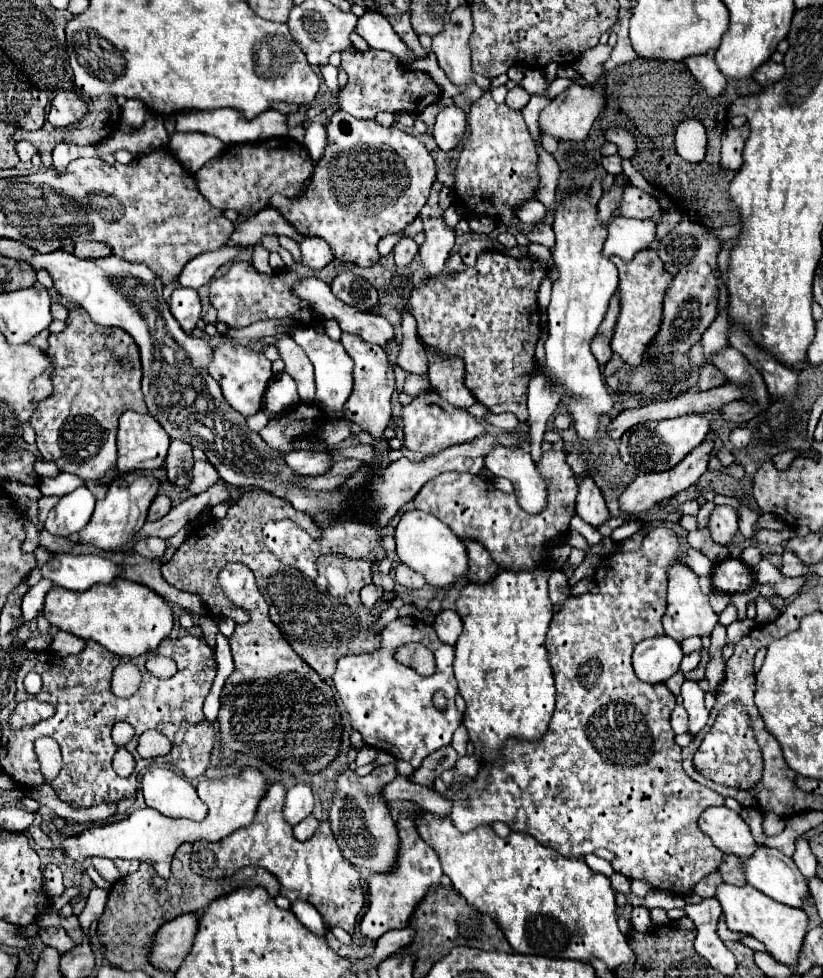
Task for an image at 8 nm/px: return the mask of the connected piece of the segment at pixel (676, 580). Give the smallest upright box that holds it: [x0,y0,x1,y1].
[662,564,718,642]

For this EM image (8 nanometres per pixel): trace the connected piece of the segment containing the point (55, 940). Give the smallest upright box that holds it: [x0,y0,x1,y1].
[38,926,74,954]

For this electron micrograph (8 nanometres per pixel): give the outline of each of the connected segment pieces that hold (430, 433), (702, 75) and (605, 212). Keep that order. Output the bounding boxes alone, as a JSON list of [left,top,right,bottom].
[[402,390,486,456],[686,50,726,98],[598,176,628,224]]

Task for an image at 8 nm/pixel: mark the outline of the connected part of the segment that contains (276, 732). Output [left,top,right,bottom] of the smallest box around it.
[218,562,342,776]

